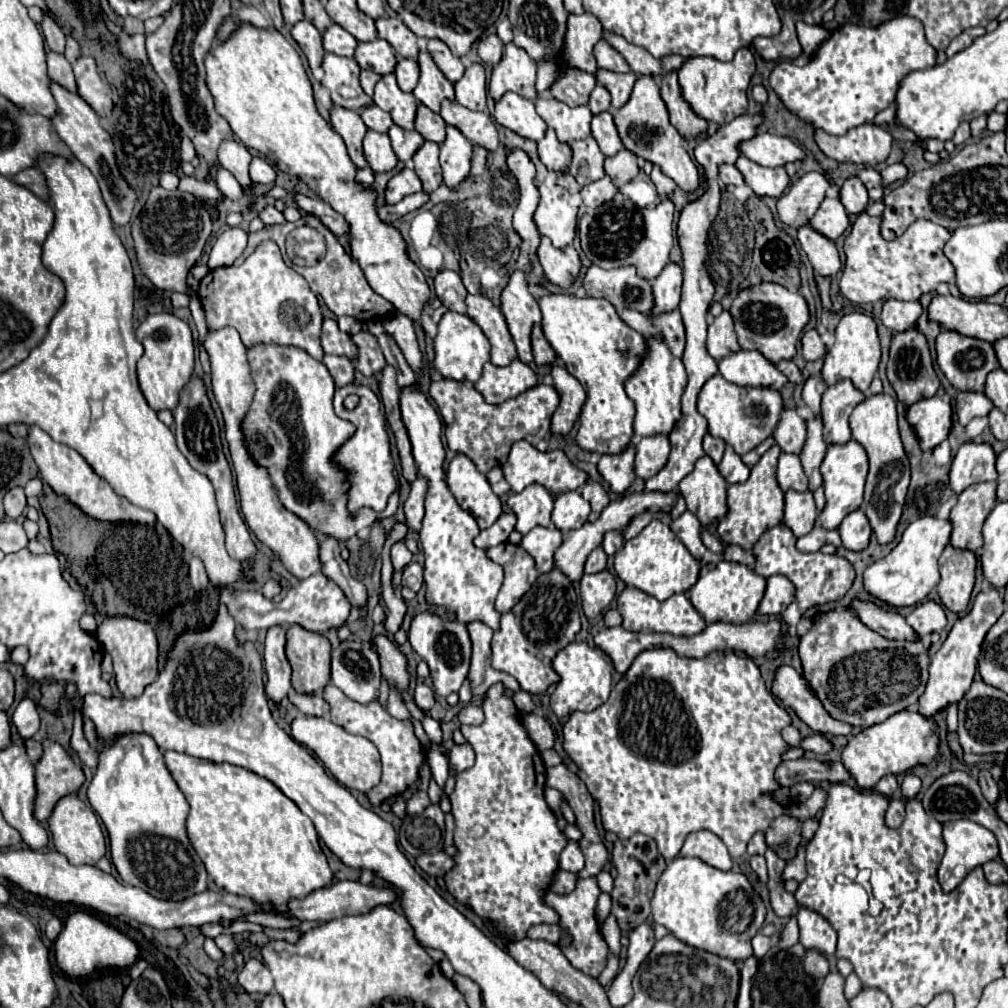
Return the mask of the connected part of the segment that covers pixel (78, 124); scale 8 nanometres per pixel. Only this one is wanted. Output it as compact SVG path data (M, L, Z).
M51 83L51 91L55 95L55 101L59 105L59 117L53 119L53 127L57 131L57 135L63 139L63 143L73 151L73 155L91 169L91 173L97 177L105 205L109 207L111 219L115 225L127 225L131 221L133 215L133 207L137 203L137 191L129 185L129 181L121 175L119 167L117 167L117 159L115 159L115 145L111 141L111 135L101 127L99 123L99 115L91 109L91 105L87 105L79 95L69 93L67 89Z

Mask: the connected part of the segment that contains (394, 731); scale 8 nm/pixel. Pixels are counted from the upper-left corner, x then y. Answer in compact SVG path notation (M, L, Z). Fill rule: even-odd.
M327 685L321 693L329 705L331 705L331 721L341 725L345 731L353 733L353 735L361 735L367 737L381 753L381 763L383 763L383 777L381 783L377 787L373 787L367 797L373 805L383 803L383 799L391 797L391 795L399 795L403 789L407 789L407 785L411 785L417 775L419 775L419 767L423 763L423 755L425 749L421 747L421 743L417 741L415 733L413 733L413 725L411 721L399 721L393 719L379 701L373 701L371 705L359 705L355 701L351 701L347 695L343 695L335 685Z

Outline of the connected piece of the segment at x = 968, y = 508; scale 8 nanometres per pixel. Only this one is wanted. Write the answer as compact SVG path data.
M985 481L967 487L961 495L957 505L951 511L951 545L959 549L977 551L983 545L981 527L991 513L991 509L997 505L997 483Z

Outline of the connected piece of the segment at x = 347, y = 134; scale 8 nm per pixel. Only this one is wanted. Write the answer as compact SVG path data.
M333 107L331 109L331 125L337 133L341 133L351 161L359 169L367 167L367 161L365 161L365 155L363 155L363 137L367 133L367 127L365 127L361 115L357 111Z

